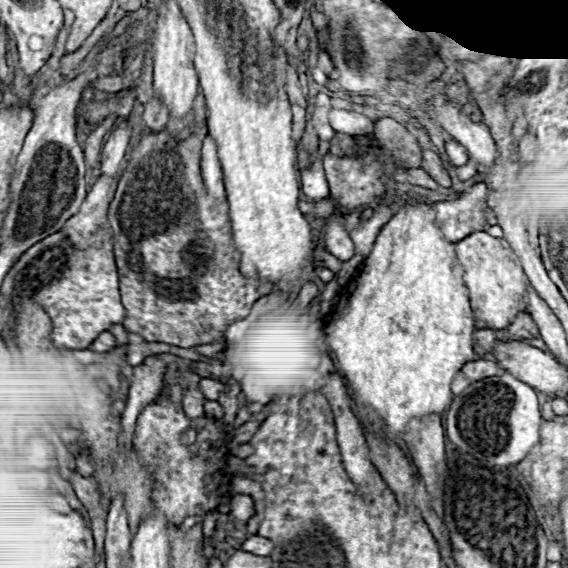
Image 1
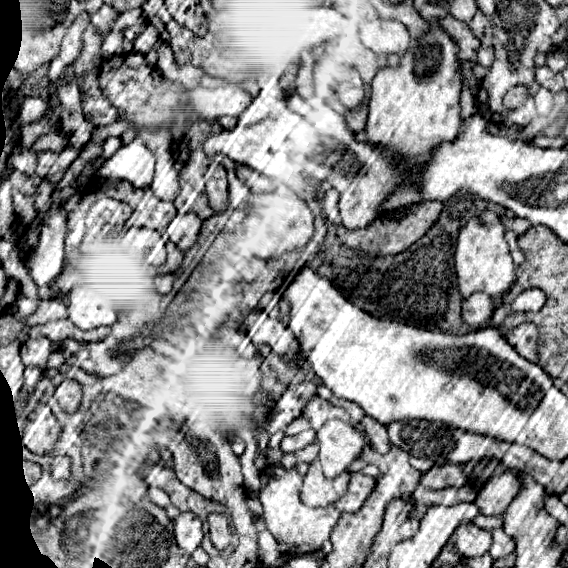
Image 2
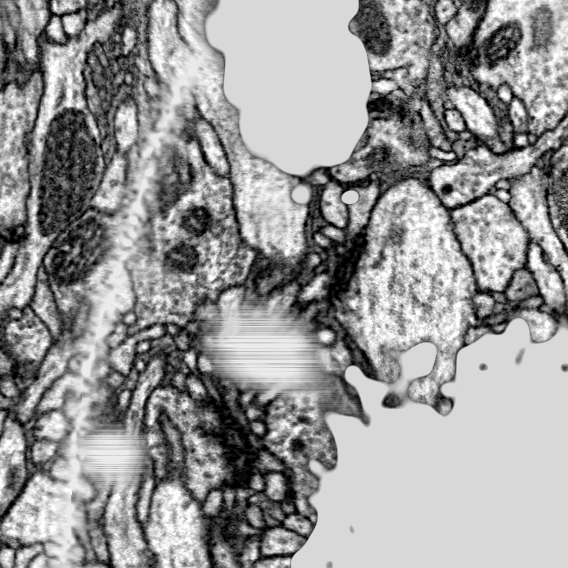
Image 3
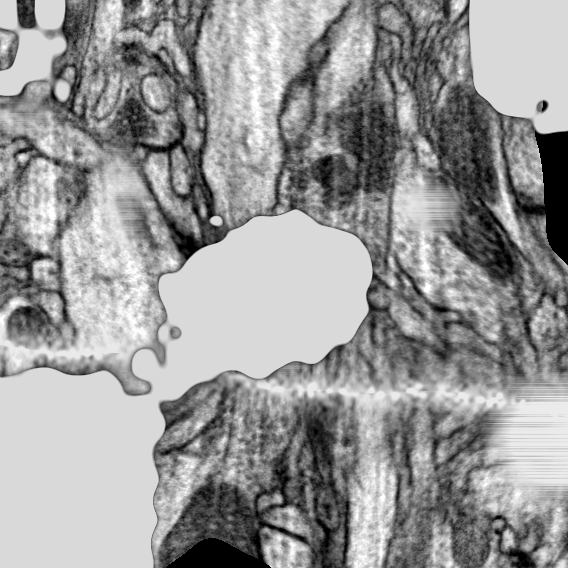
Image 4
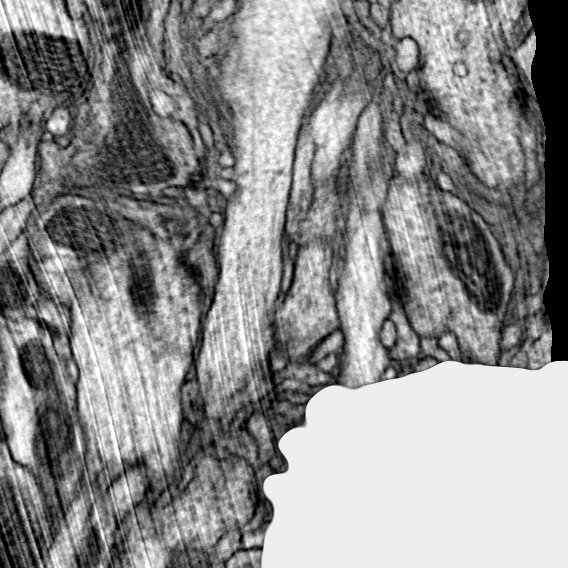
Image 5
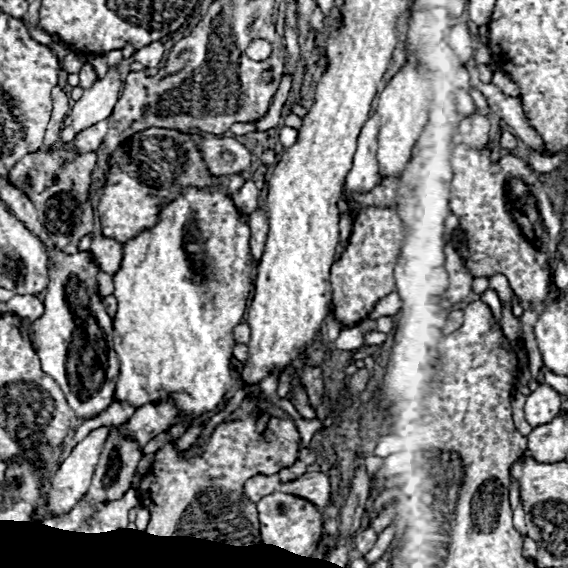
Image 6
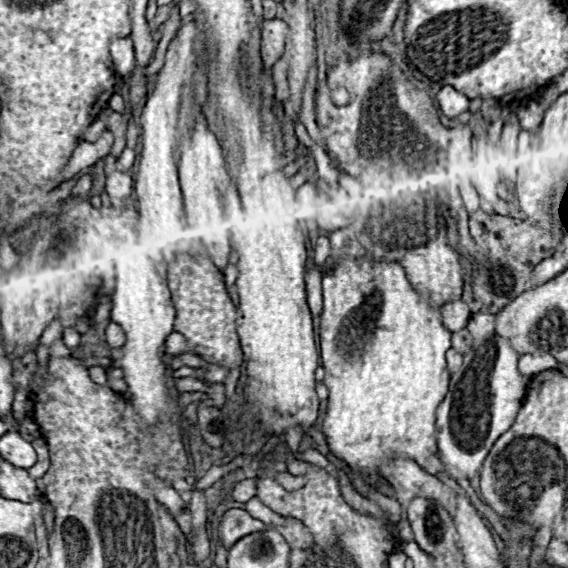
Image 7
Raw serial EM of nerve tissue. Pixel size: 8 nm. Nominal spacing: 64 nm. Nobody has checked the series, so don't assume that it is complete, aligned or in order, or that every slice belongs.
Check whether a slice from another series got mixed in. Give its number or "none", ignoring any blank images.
2

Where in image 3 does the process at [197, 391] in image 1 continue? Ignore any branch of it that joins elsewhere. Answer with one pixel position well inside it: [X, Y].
[196, 390]

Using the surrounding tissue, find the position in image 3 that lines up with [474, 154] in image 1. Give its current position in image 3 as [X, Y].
[469, 117]

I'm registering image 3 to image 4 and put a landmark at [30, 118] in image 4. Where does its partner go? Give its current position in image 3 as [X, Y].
[495, 160]

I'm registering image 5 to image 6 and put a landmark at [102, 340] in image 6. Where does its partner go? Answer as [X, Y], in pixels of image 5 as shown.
[67, 416]

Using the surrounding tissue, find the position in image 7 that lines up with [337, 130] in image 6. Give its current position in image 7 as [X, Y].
[260, 187]

